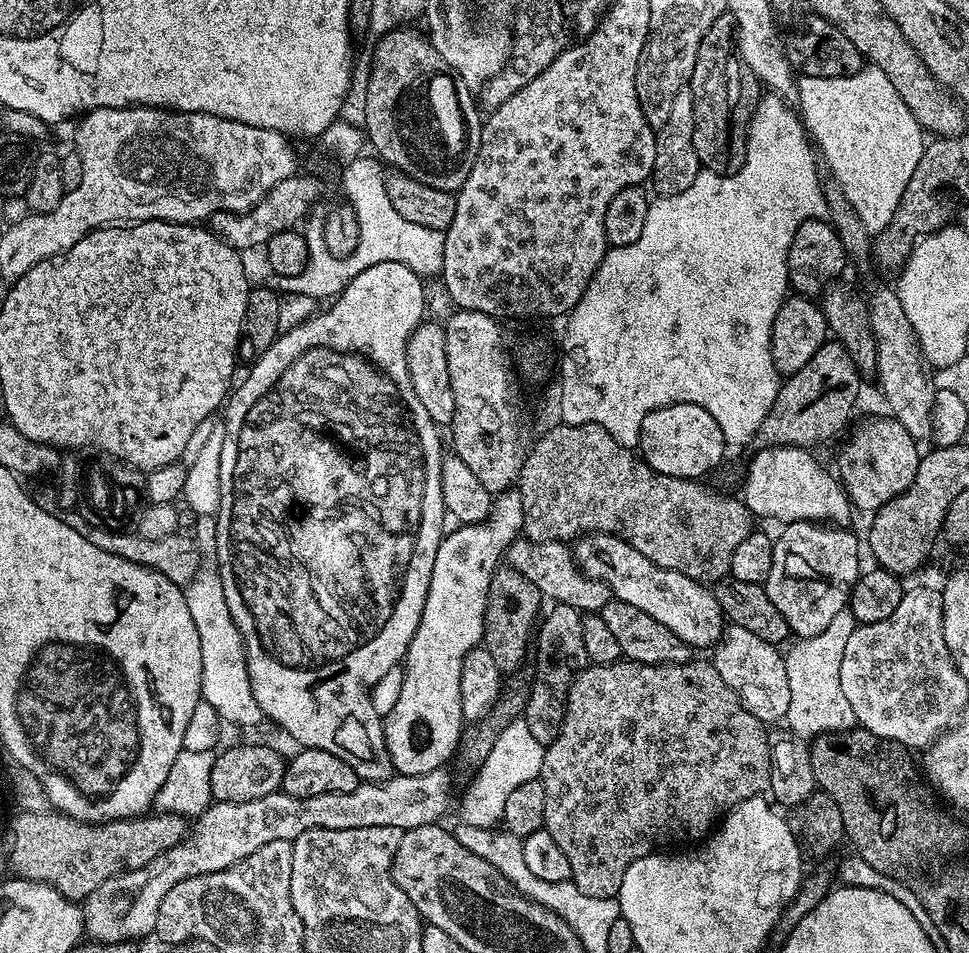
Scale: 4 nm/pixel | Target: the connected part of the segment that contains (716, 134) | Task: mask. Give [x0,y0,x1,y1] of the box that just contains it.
[690,12,740,176]

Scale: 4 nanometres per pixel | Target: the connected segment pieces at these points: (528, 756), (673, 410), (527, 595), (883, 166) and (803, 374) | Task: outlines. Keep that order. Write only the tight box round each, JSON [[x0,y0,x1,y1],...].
[[459,730,545,828],[639,404,726,480],[482,566,542,674],[795,64,926,234],[759,338,862,450]]

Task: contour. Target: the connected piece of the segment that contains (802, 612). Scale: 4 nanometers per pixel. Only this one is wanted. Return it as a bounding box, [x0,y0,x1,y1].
[766,520,862,638]

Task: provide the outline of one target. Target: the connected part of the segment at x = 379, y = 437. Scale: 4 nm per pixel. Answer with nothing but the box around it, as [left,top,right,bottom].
[214,262,445,784]

